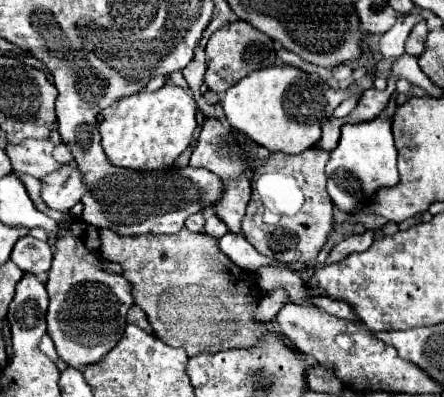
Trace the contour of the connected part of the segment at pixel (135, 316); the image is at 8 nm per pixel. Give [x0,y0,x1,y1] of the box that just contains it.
[127,305,153,333]

